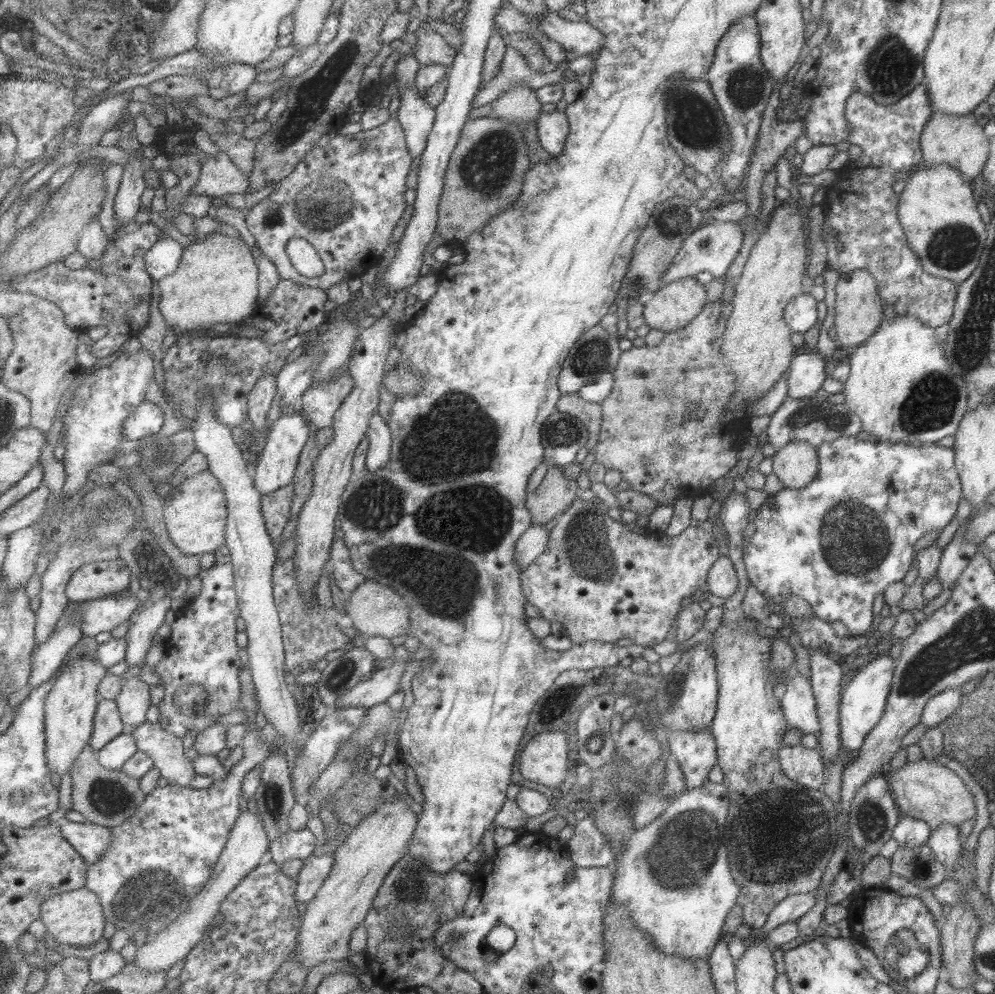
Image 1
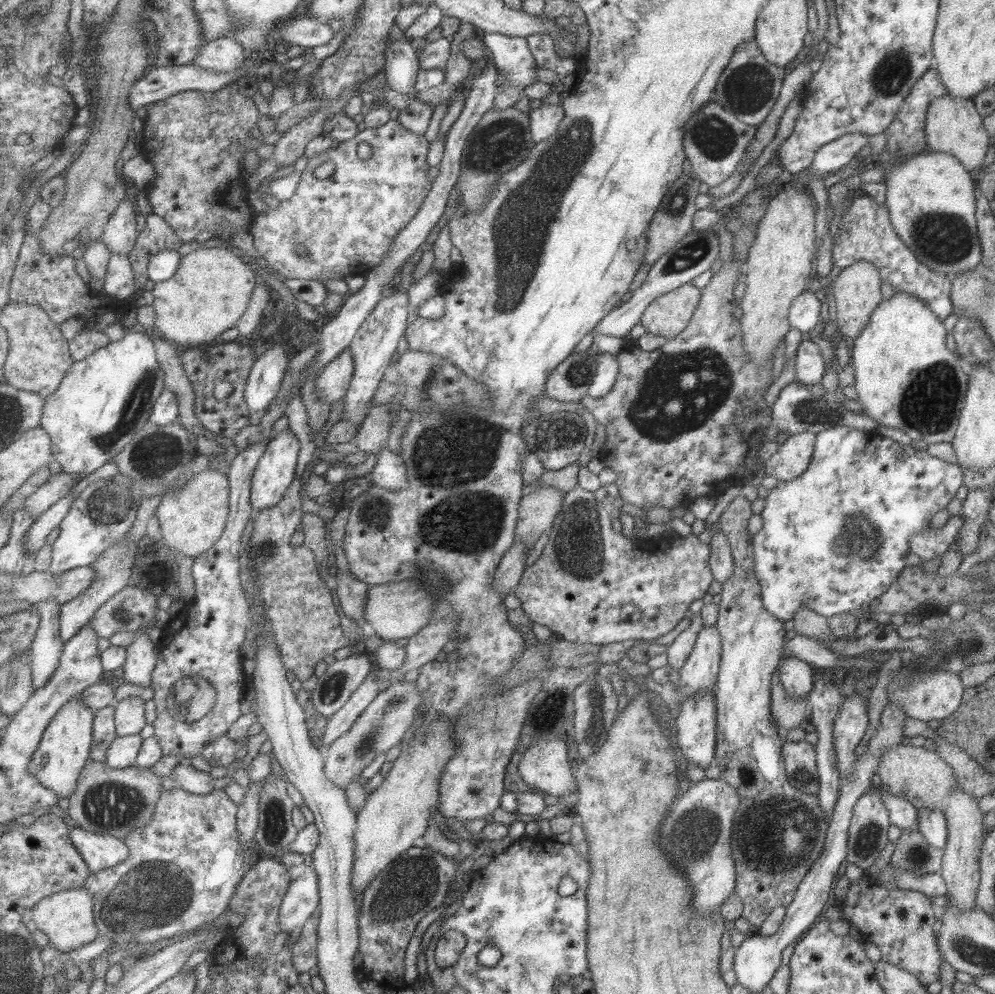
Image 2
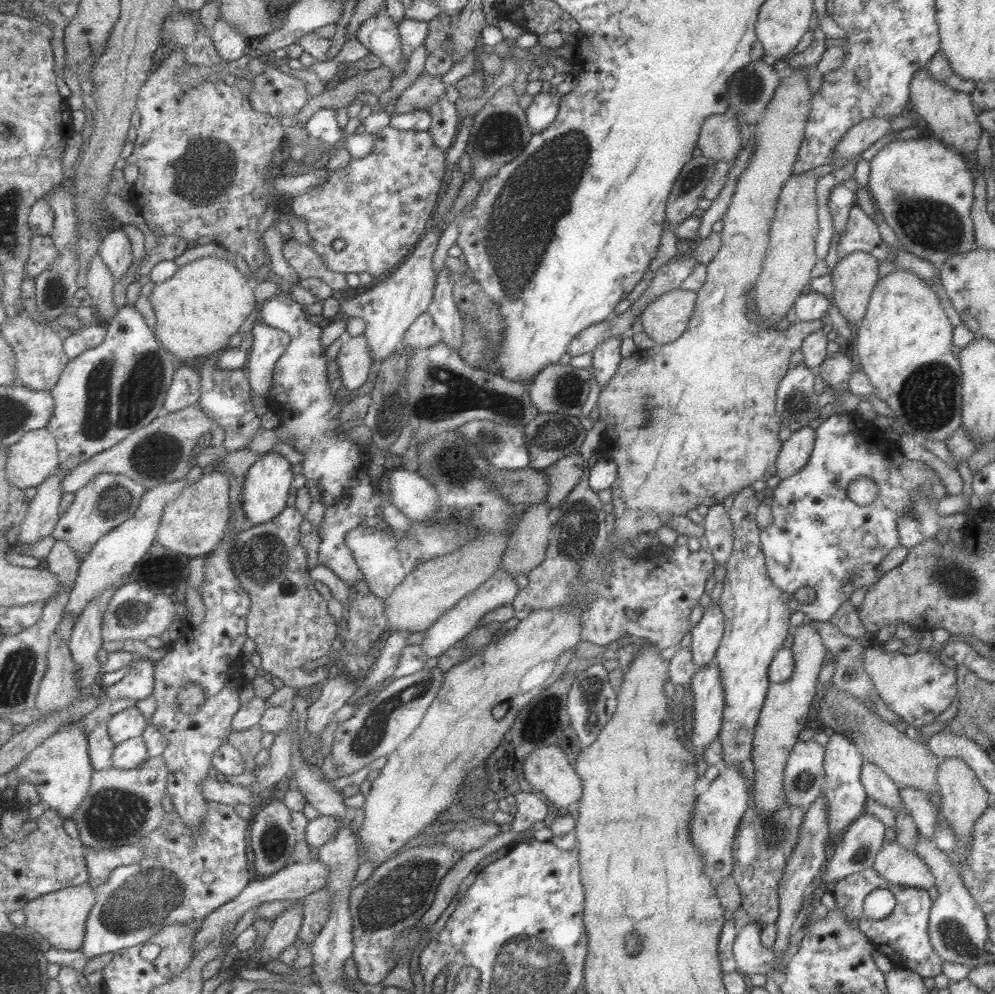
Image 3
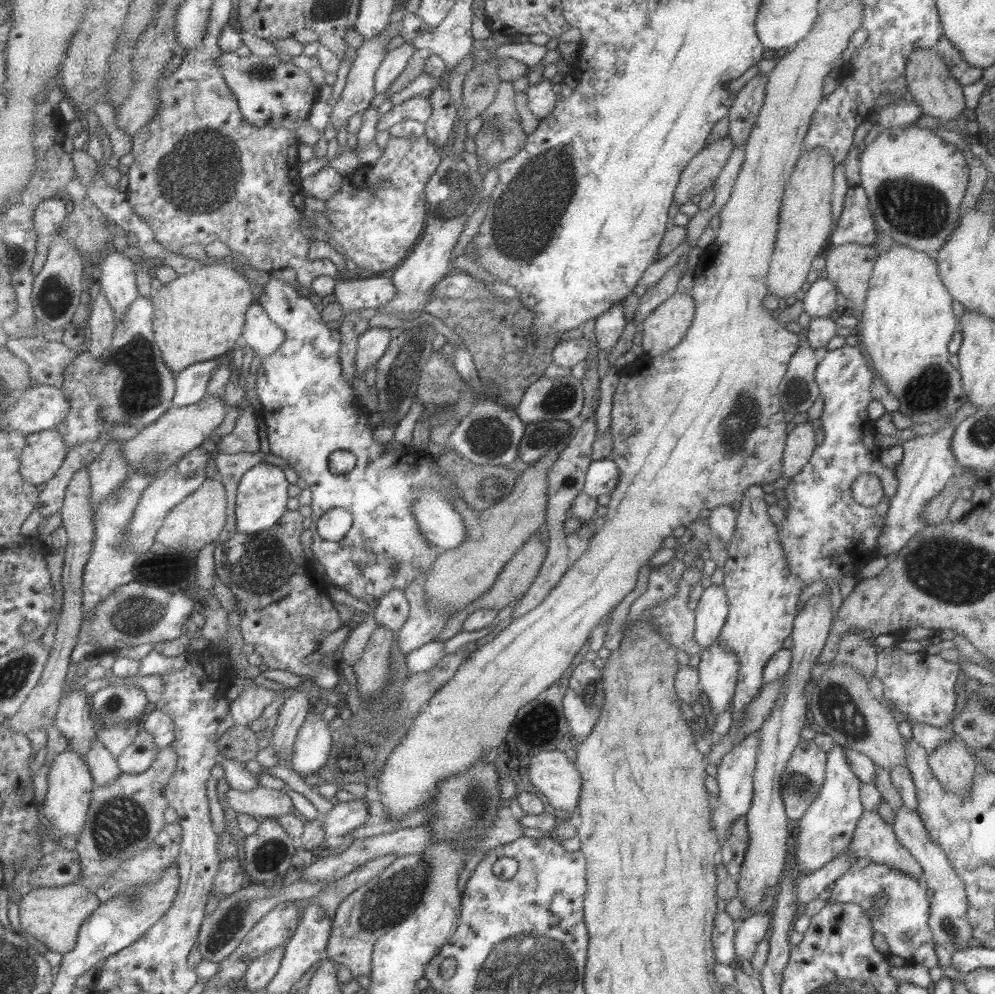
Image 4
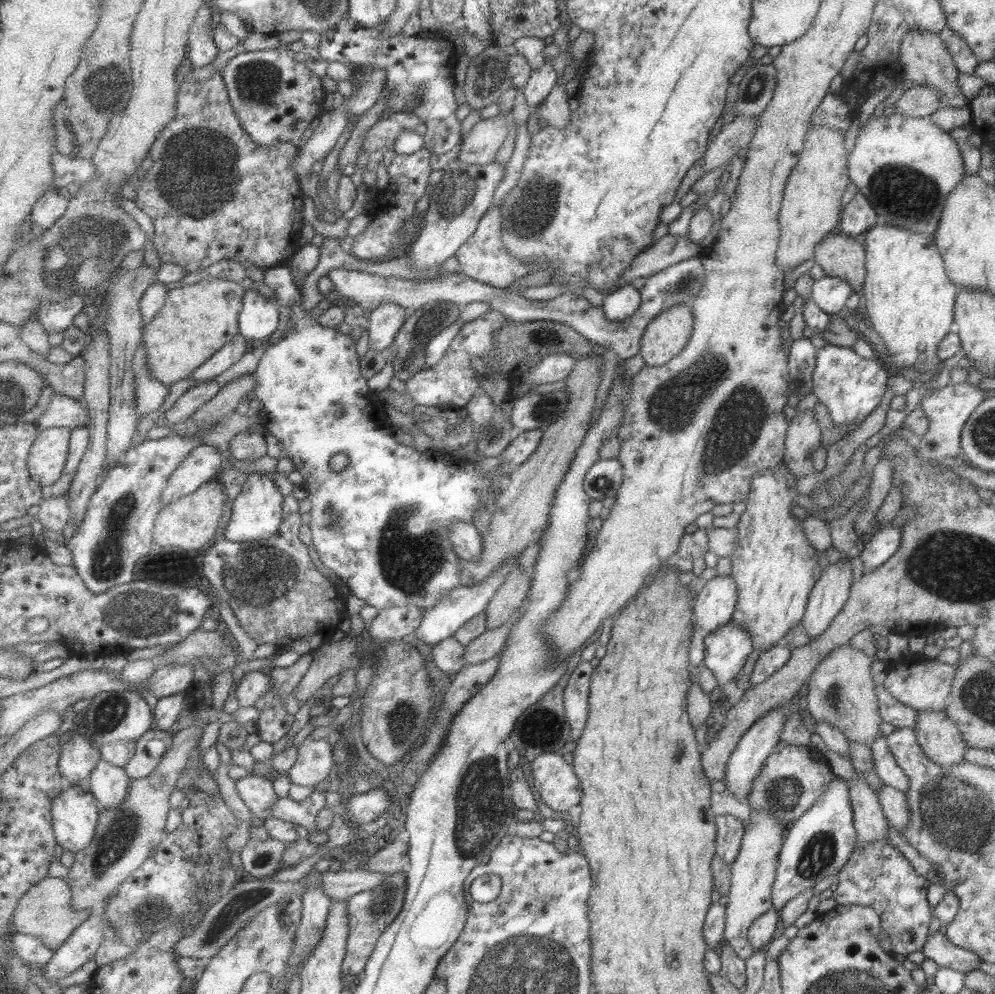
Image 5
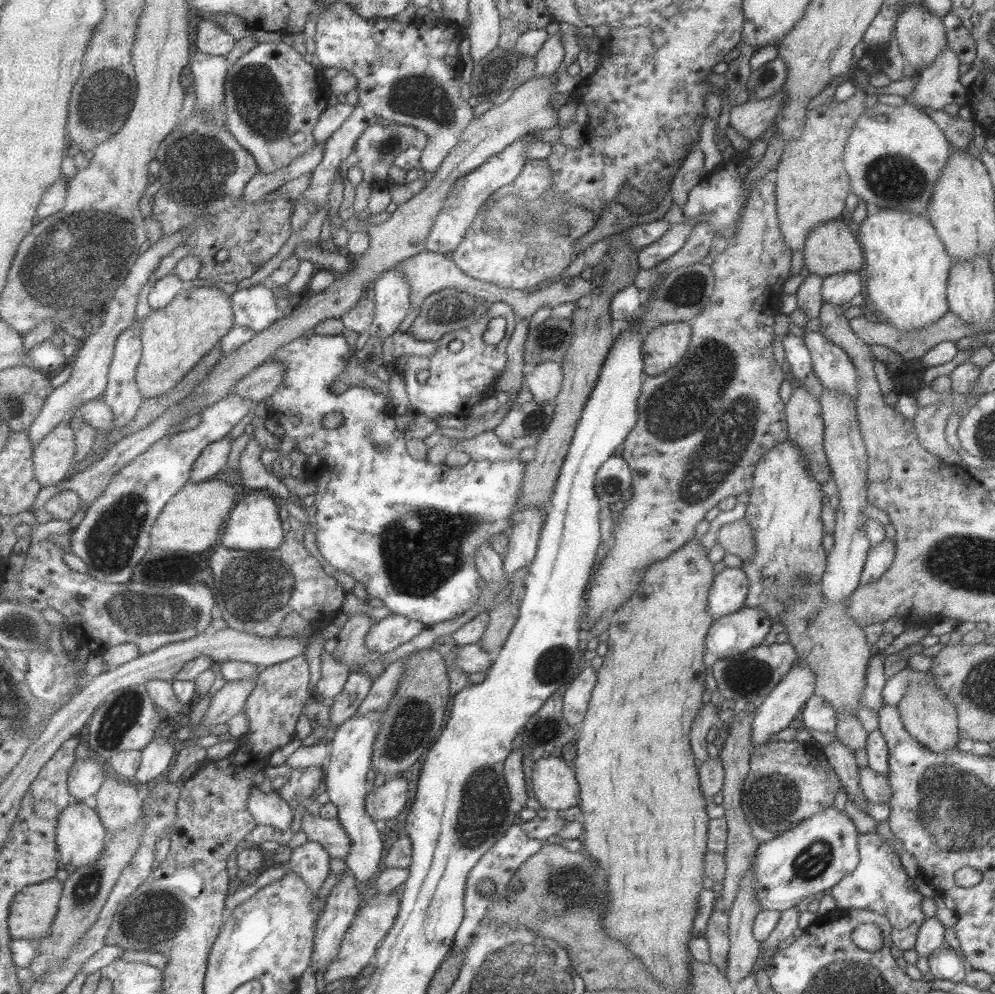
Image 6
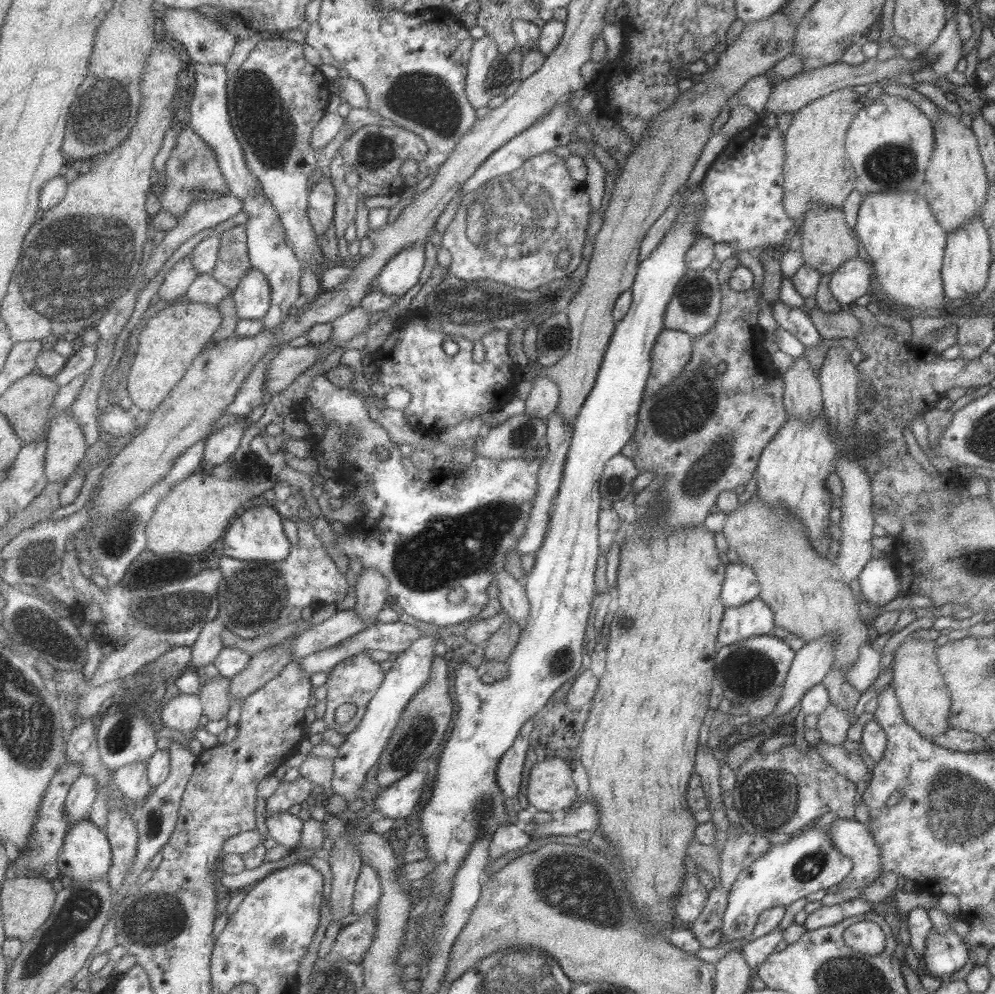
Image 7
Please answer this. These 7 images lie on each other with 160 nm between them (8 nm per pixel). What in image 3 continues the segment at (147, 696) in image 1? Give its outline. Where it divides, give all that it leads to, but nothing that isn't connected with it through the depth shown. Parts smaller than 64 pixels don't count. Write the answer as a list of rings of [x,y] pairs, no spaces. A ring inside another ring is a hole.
[[[134,704],[119,705],[113,710],[108,721],[109,734],[115,744],[143,736],[151,722]]]

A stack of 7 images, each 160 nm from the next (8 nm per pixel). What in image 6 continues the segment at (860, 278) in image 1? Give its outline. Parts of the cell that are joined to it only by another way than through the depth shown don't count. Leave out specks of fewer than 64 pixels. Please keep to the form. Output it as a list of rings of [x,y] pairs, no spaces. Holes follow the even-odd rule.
[[[831,219],[814,226],[808,232],[802,248],[804,266],[809,273],[826,277],[838,272],[858,271],[863,262],[863,253],[854,233],[854,228],[842,221]]]

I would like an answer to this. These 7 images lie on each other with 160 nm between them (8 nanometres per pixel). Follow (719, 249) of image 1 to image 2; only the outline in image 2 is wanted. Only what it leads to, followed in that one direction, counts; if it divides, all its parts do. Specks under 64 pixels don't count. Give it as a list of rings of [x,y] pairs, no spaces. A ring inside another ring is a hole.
[[[692,230],[686,234],[649,266],[648,273],[641,285],[599,320],[592,328],[591,336],[605,334],[605,336],[624,337],[640,321],[643,311],[652,300],[682,284],[690,283],[695,276],[709,269],[711,262],[718,259],[717,251],[717,235],[714,235],[712,231]]]

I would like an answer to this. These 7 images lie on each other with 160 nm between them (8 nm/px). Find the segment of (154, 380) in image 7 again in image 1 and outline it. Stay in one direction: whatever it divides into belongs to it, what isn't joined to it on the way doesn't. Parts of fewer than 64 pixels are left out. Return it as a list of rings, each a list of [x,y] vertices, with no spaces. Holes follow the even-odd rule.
[[[218,232],[207,235],[207,239],[196,239],[196,242],[185,248],[179,268],[169,276],[158,281],[161,300],[158,304],[165,324],[179,328],[181,332],[203,331],[213,329],[216,324],[228,323],[232,326],[243,325],[256,314],[259,304],[260,268],[255,262],[251,247],[242,239],[235,238],[235,233],[226,235]]]

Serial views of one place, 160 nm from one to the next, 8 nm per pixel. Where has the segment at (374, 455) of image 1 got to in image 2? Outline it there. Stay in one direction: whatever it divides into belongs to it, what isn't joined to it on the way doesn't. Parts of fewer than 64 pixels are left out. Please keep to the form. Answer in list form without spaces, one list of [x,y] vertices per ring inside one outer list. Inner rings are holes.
[[[387,445],[381,449],[381,453],[377,454],[377,463],[373,467],[372,471],[373,483],[377,484],[387,490],[402,490],[406,488],[409,482],[408,468],[405,464],[404,458],[401,454],[391,452]]]

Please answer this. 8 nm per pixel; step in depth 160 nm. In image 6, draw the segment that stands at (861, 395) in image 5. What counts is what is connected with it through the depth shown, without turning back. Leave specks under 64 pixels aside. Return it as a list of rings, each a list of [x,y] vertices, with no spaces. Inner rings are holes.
[[[803,326],[803,342],[809,349],[812,372],[825,390],[835,390],[855,402],[857,375],[847,353],[818,330]]]

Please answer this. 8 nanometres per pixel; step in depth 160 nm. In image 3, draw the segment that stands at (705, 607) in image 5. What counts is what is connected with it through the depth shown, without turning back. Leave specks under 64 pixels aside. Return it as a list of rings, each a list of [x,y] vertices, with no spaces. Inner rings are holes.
[[[711,602],[700,620],[690,629],[692,661],[697,670],[714,660],[724,631],[724,616],[718,602]]]

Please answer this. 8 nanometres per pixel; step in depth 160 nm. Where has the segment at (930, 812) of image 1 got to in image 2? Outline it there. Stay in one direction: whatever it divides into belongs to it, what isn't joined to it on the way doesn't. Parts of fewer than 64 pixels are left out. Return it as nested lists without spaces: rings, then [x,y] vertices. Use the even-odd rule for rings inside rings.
[[[910,743],[887,748],[879,756],[879,764],[875,772],[875,781],[888,788],[891,794],[903,797],[917,810],[945,808],[948,792],[957,787],[952,768],[936,753],[936,750],[925,750]]]

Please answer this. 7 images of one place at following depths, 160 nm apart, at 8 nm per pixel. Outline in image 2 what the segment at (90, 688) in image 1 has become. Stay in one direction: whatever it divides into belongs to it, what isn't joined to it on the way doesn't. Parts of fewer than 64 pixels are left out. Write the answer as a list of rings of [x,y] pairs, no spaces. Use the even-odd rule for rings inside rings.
[[[76,694],[50,722],[44,732],[42,743],[31,759],[30,775],[37,778],[45,788],[56,792],[60,798],[70,800],[78,789],[83,769],[91,761],[94,746],[94,718],[94,710],[84,703],[80,694]]]

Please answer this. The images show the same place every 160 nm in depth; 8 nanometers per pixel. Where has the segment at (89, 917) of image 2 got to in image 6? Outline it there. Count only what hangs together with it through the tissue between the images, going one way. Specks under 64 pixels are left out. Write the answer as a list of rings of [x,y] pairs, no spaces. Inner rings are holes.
[[[54,877],[19,893],[11,904],[11,936],[37,942],[51,935],[64,886],[64,882]]]

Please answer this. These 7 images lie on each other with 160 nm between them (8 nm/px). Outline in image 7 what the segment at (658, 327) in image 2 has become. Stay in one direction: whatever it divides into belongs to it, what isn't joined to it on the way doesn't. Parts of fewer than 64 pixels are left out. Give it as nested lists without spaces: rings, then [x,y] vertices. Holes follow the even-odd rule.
[[[661,329],[650,356],[649,377],[644,390],[653,395],[679,377],[692,353],[693,339],[684,332]]]

